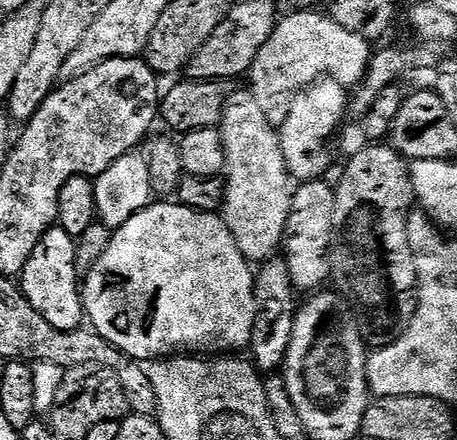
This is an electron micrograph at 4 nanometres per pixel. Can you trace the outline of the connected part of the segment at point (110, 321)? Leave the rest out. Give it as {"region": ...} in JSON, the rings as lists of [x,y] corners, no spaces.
{"region":[[[164,200],[161,206],[149,204],[137,212],[133,218],[128,218],[119,230],[113,233],[110,244],[102,256],[90,267],[82,278],[82,297],[84,299],[84,312],[91,329],[101,334],[115,349],[119,350],[125,359],[135,360],[147,364],[169,356],[228,356],[233,352],[244,352],[249,349],[256,315],[256,297],[252,291],[254,285],[253,267],[242,257],[232,233],[224,225],[223,217],[216,214],[199,214],[189,206],[173,204]]]}

